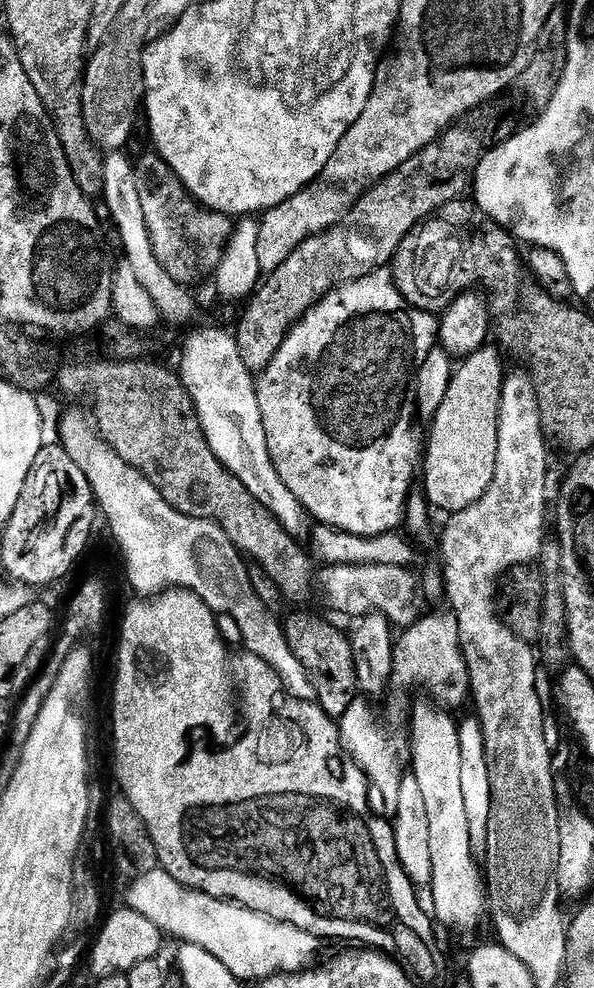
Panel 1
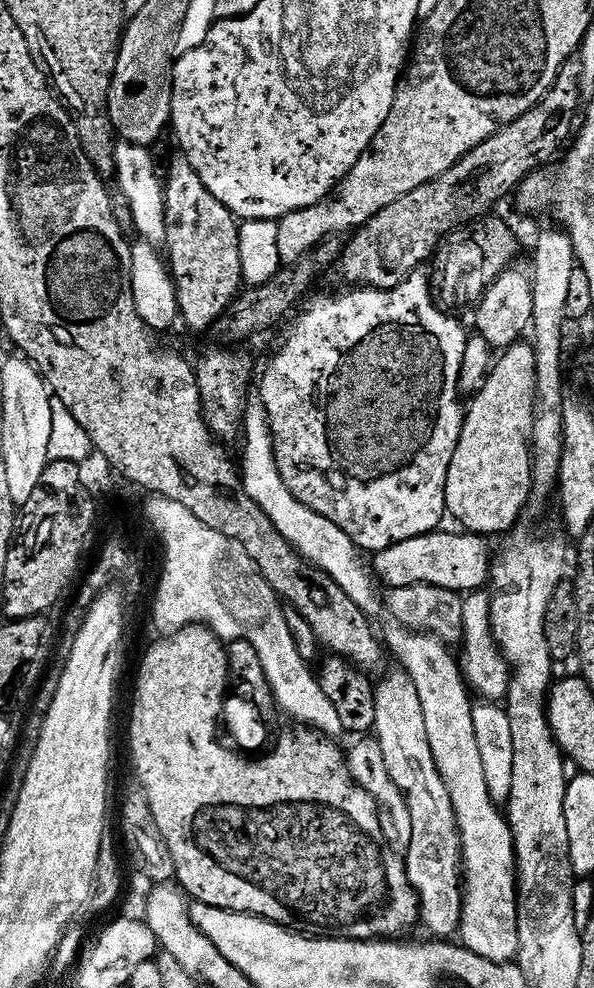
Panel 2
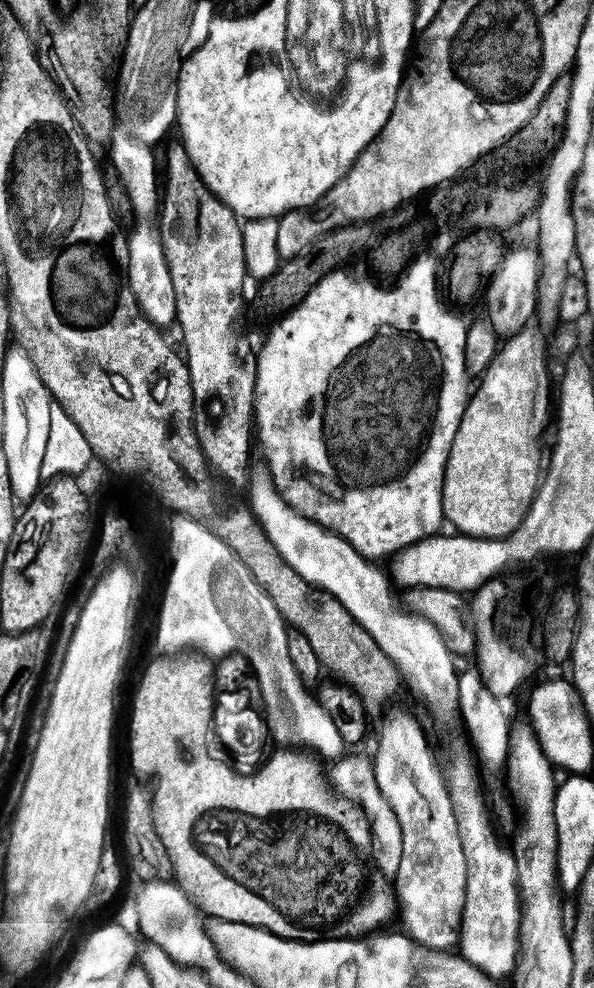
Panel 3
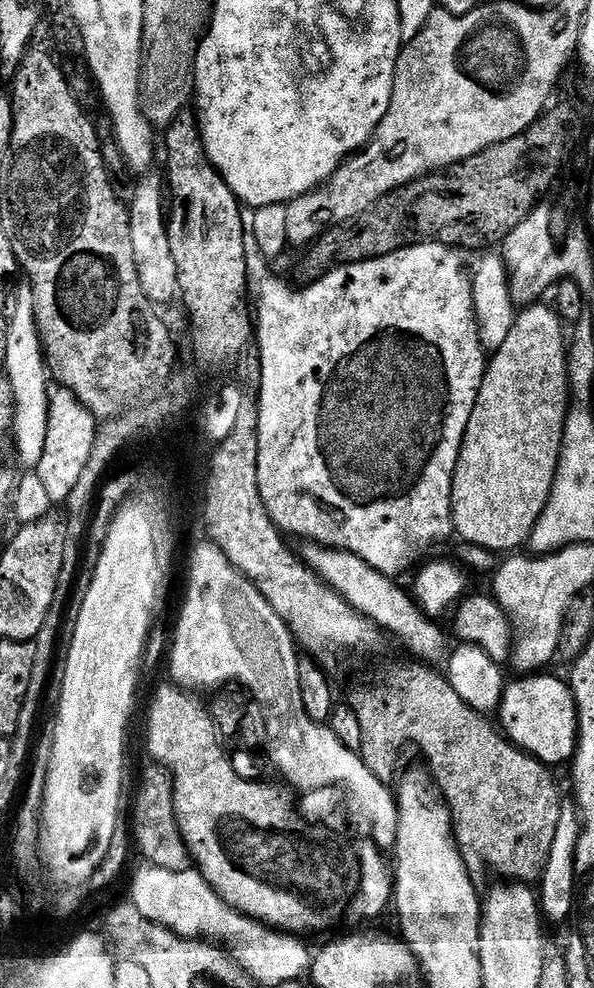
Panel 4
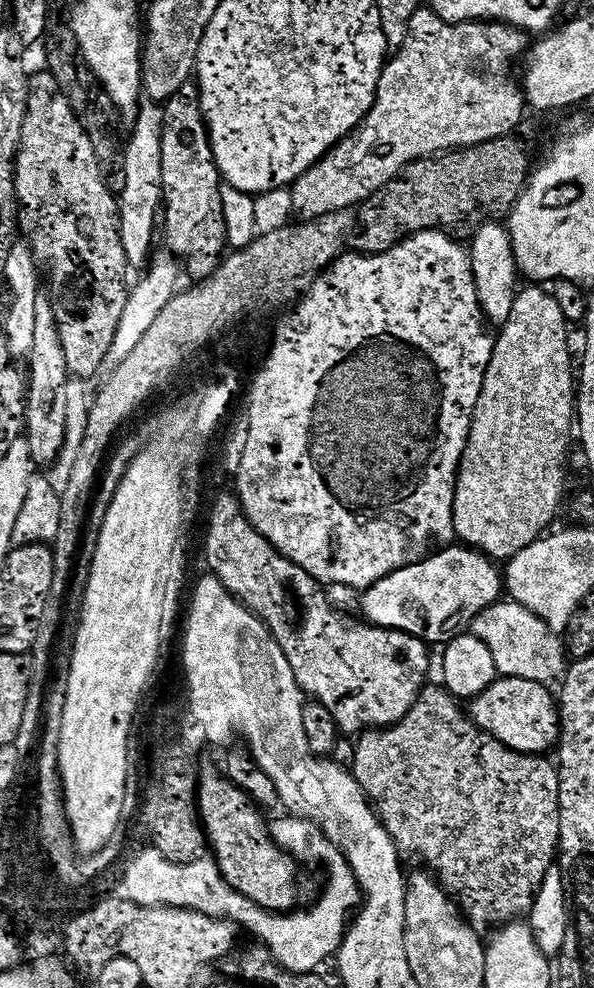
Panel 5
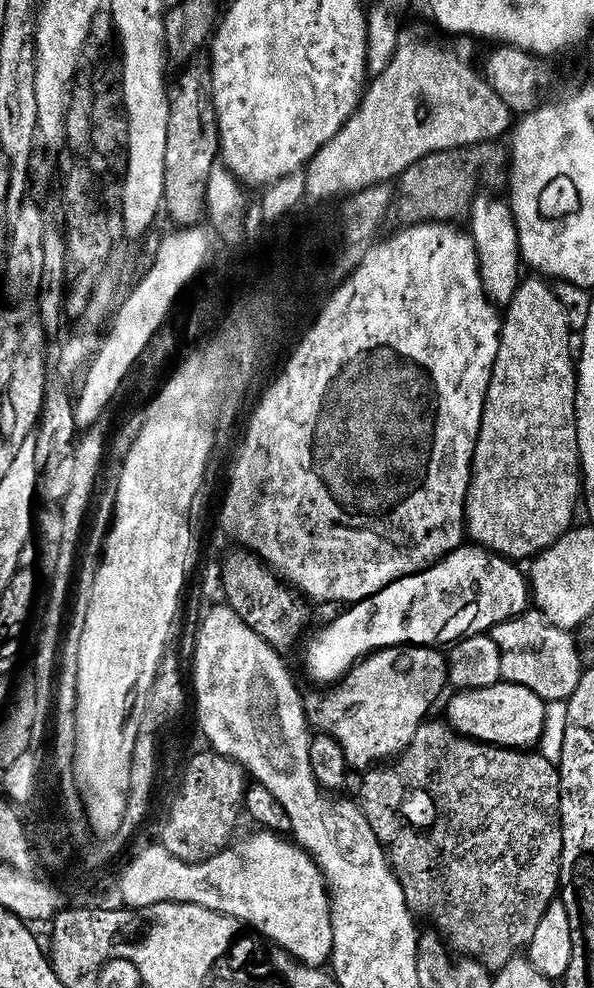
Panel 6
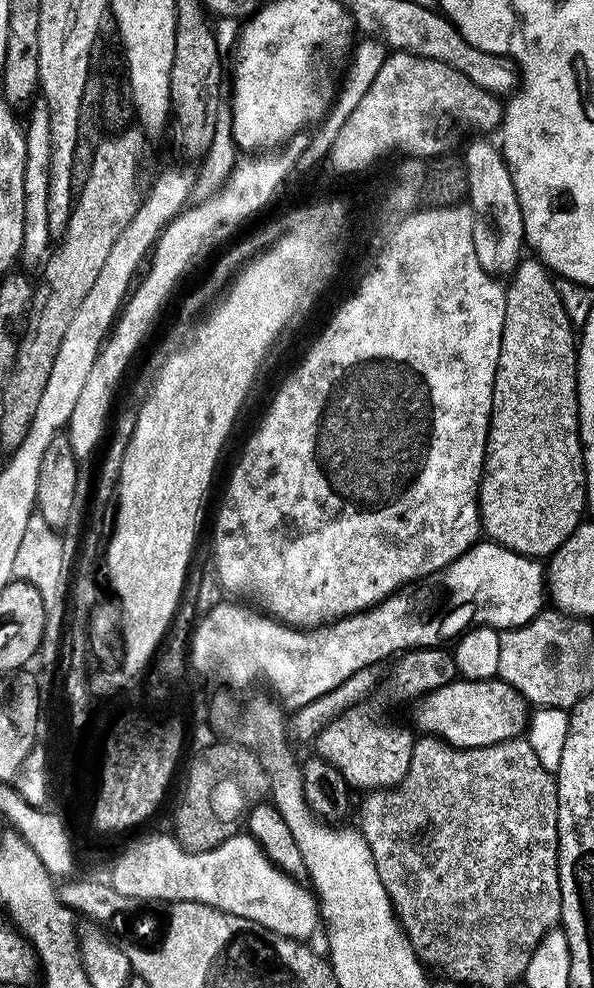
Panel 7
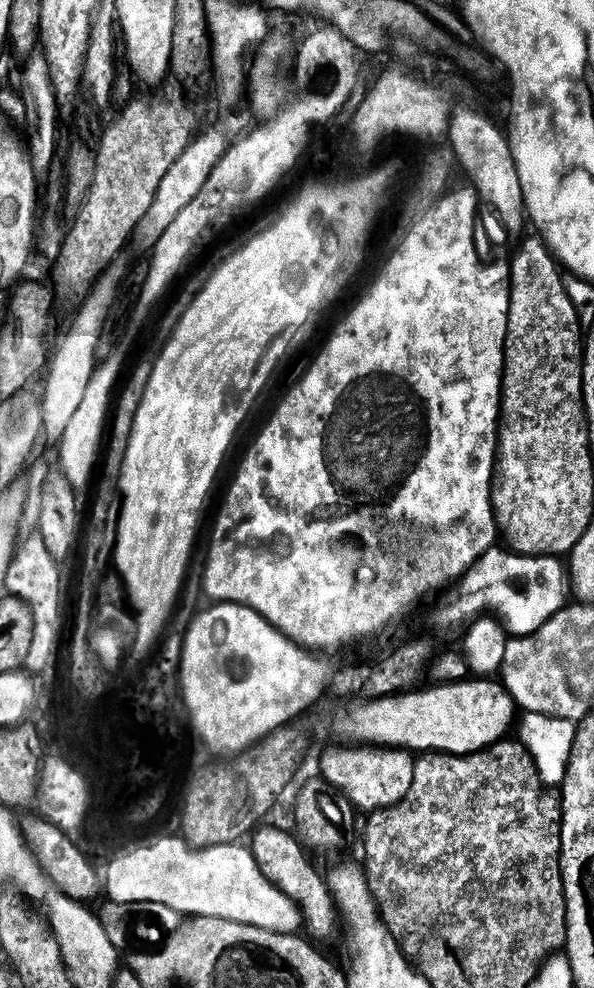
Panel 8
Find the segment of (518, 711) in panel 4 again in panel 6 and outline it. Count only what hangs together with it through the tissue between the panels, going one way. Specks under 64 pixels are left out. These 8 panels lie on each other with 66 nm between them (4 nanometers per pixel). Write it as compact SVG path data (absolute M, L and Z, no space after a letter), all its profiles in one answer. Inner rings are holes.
M500 680L484 688L461 689L454 694L446 718L451 727L469 739L524 750L536 745L544 732L548 704L530 687Z

